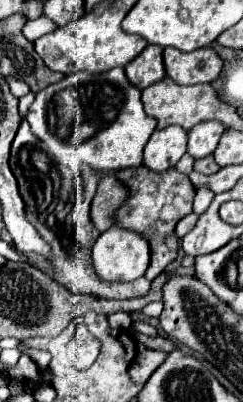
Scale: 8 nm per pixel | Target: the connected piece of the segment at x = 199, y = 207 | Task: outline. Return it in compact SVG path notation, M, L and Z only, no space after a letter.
M207 187L197 188L196 194L193 200L193 212L199 216L207 210L207 206L211 204L211 200L214 198L214 193Z

